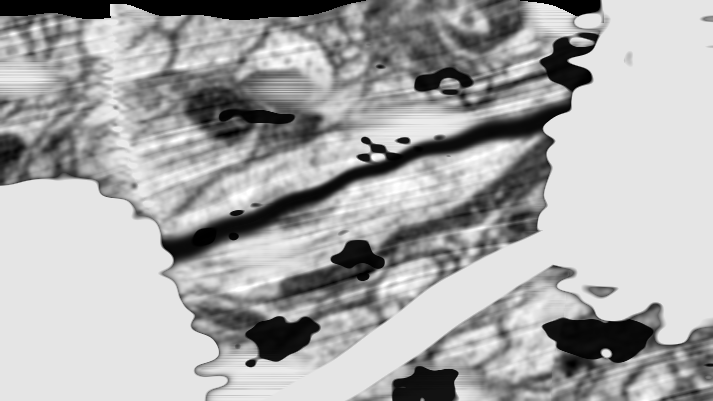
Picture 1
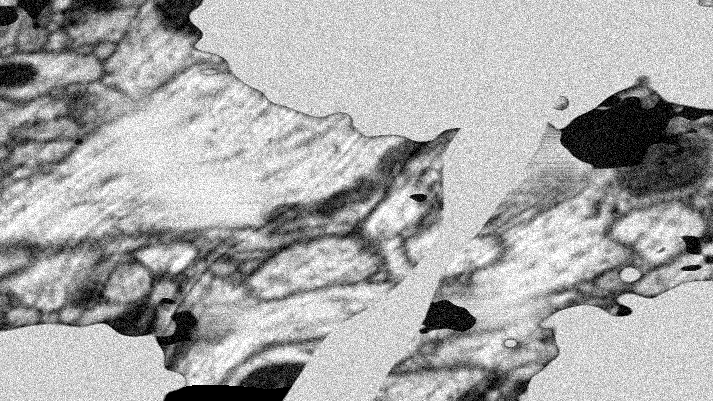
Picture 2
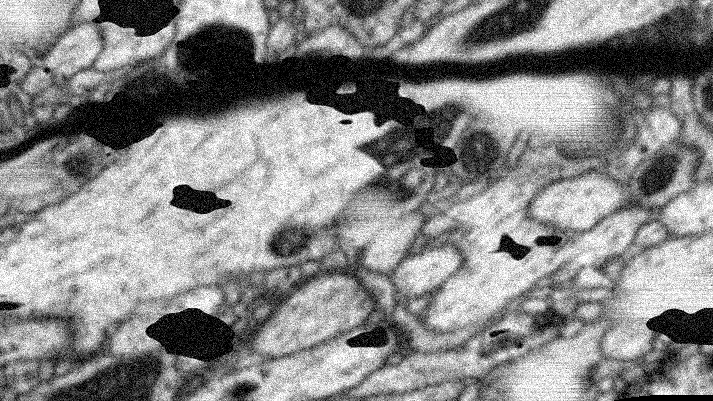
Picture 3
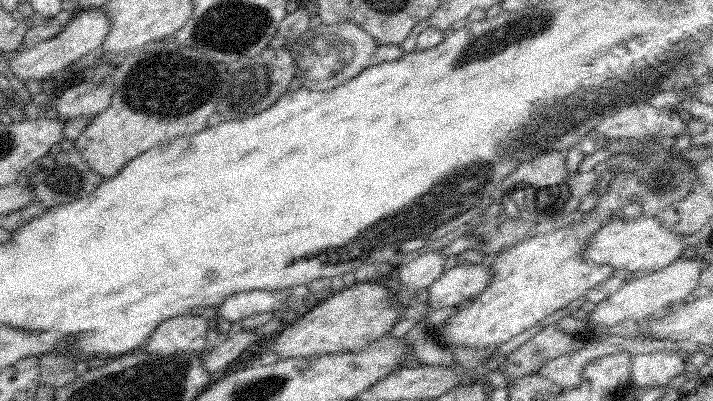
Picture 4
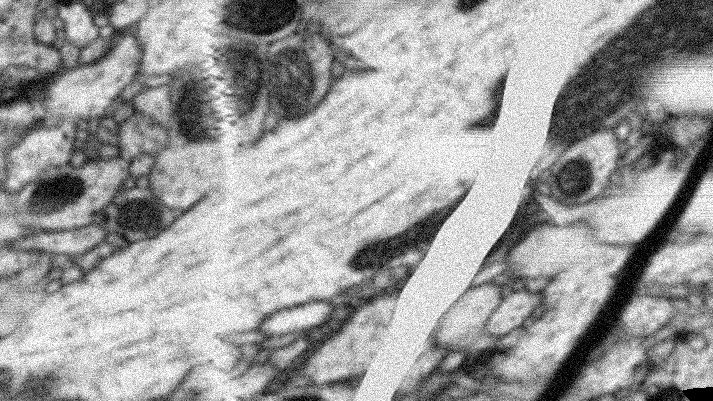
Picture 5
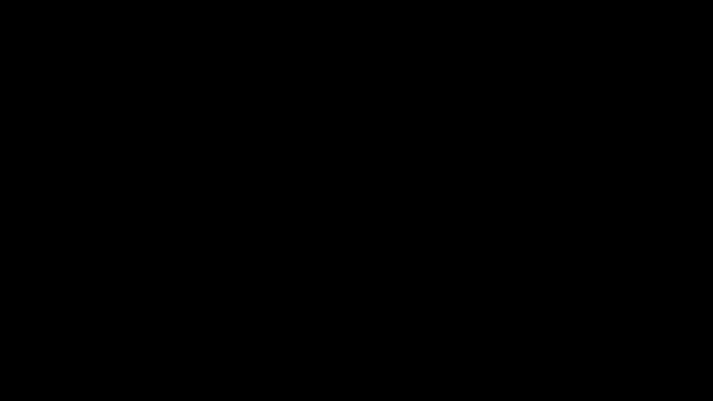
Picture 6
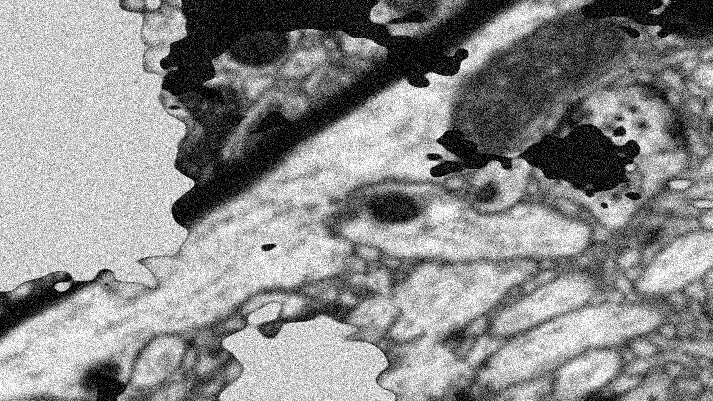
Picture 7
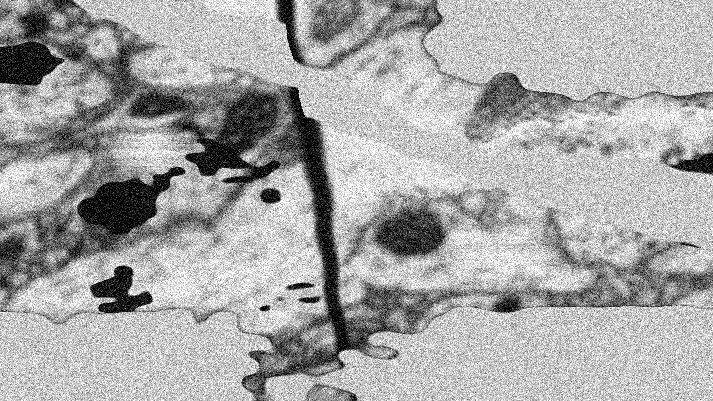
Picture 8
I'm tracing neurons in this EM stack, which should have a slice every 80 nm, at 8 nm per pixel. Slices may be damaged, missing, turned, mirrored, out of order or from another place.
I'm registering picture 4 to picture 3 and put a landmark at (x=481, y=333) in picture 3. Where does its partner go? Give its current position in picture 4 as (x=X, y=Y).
(x=517, y=341)

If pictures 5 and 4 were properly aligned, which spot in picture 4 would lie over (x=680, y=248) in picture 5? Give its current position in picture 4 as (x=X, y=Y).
(x=693, y=310)

